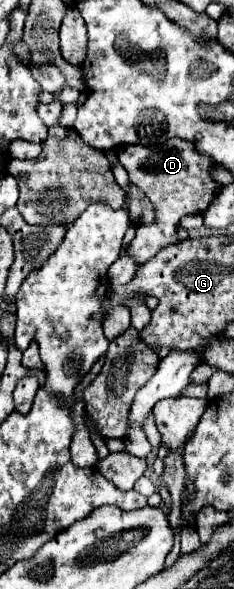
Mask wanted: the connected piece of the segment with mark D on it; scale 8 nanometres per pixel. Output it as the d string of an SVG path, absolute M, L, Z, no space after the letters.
M168 139L166 143L144 147L144 145L122 145L118 149L118 159L128 171L130 183L140 187L146 197L152 201L158 221L152 227L136 227L136 237L132 239L130 253L132 259L142 265L146 259L156 255L162 247L176 243L176 227L184 215L202 213L210 205L218 183L208 175L214 163L208 157L202 157L192 143L182 139Z

